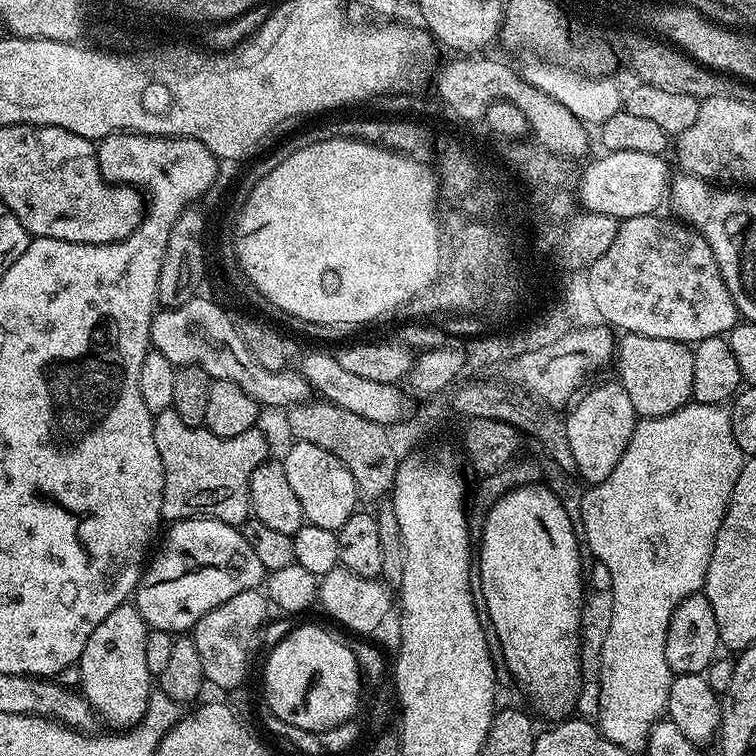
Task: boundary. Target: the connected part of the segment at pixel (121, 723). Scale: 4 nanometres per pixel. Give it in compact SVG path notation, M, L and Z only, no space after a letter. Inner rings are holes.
M125 602L102 621L94 634L90 634L86 650L82 650L80 655L79 691L97 717L113 724L116 727L113 729L128 730L139 725L148 709L148 701L152 699L154 678L150 670L146 670L146 638L149 631L148 623L135 603Z

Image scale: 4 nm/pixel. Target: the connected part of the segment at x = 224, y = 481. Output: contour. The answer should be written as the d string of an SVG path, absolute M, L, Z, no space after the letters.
M172 408L155 413L152 417L154 426L154 446L158 446L158 458L162 458L164 471L164 501L161 517L165 521L190 520L207 518L226 522L233 526L243 525L250 516L250 478L258 466L269 459L268 440L260 433L259 427L246 430L242 434L234 434L234 438L222 438L214 434L208 427L195 428L186 426L182 418Z

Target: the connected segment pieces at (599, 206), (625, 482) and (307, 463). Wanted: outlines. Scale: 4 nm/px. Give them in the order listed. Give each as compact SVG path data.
M641 152L603 153L601 160L588 164L580 176L580 200L589 212L613 216L617 222L650 216L665 207L670 196L670 171L663 155Z
M689 402L684 407L671 412L665 416L653 416L639 421L622 454L618 458L618 466L601 484L591 485L584 492L582 502L582 519L586 524L586 535L588 542L587 551L590 550L596 555L595 559L610 569L612 579L612 590L610 595L616 599L615 624L612 625L611 636L608 636L608 643L604 647L604 684L598 689L600 700L600 720L598 727L610 742L622 746L630 754L643 753L648 745L651 730L668 711L668 699L670 698L670 686L672 685L673 673L666 662L666 634L670 626L670 618L674 610L688 596L695 596L703 589L706 570L710 566L710 558L714 554L714 542L718 538L718 530L722 526L722 518L728 509L728 503L732 500L732 491L738 482L738 474L742 470L746 454L738 446L732 429L732 414L724 404L698 404Z
M301 440L289 443L288 453L282 456L282 463L286 470L286 478L290 482L290 490L302 505L302 514L307 523L322 526L322 530L337 533L357 511L358 497L356 483L352 472L330 450L322 450L322 446L314 446L310 442Z

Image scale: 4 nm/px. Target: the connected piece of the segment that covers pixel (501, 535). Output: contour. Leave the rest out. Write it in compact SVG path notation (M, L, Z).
M540 482L521 484L512 491L505 493L500 500L493 503L487 509L488 517L484 520L484 529L480 532L480 544L478 540L478 596L479 599L486 602L486 607L490 610L490 619L494 622L494 633L498 634L498 640L502 646L502 654L506 658L506 666L510 670L513 681L522 691L528 695L528 700L544 716L549 716L549 721L559 722L565 718L571 717L582 696L582 689L576 684L576 617L583 610L583 602L586 599L586 576L580 572L580 552L575 538L575 532L572 529L570 520L566 516L566 510L563 503L556 496L552 489Z

